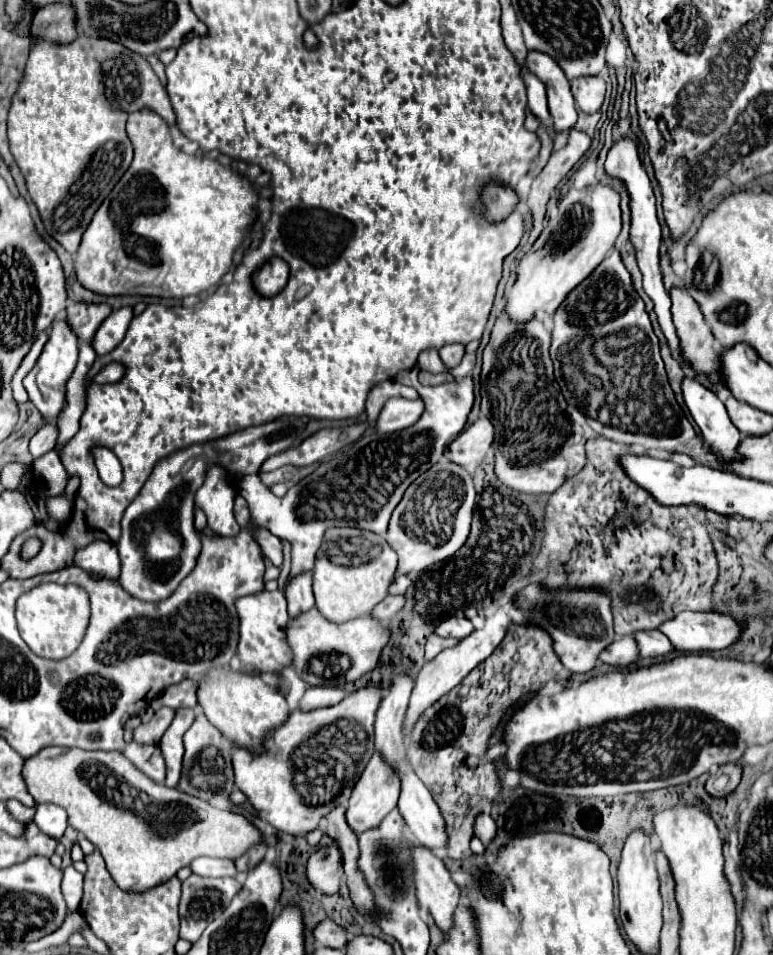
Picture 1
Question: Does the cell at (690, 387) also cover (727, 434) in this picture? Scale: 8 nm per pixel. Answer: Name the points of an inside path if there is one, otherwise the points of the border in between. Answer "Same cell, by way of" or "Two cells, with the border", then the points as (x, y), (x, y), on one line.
Same cell, by way of (700, 405), (719, 413)

